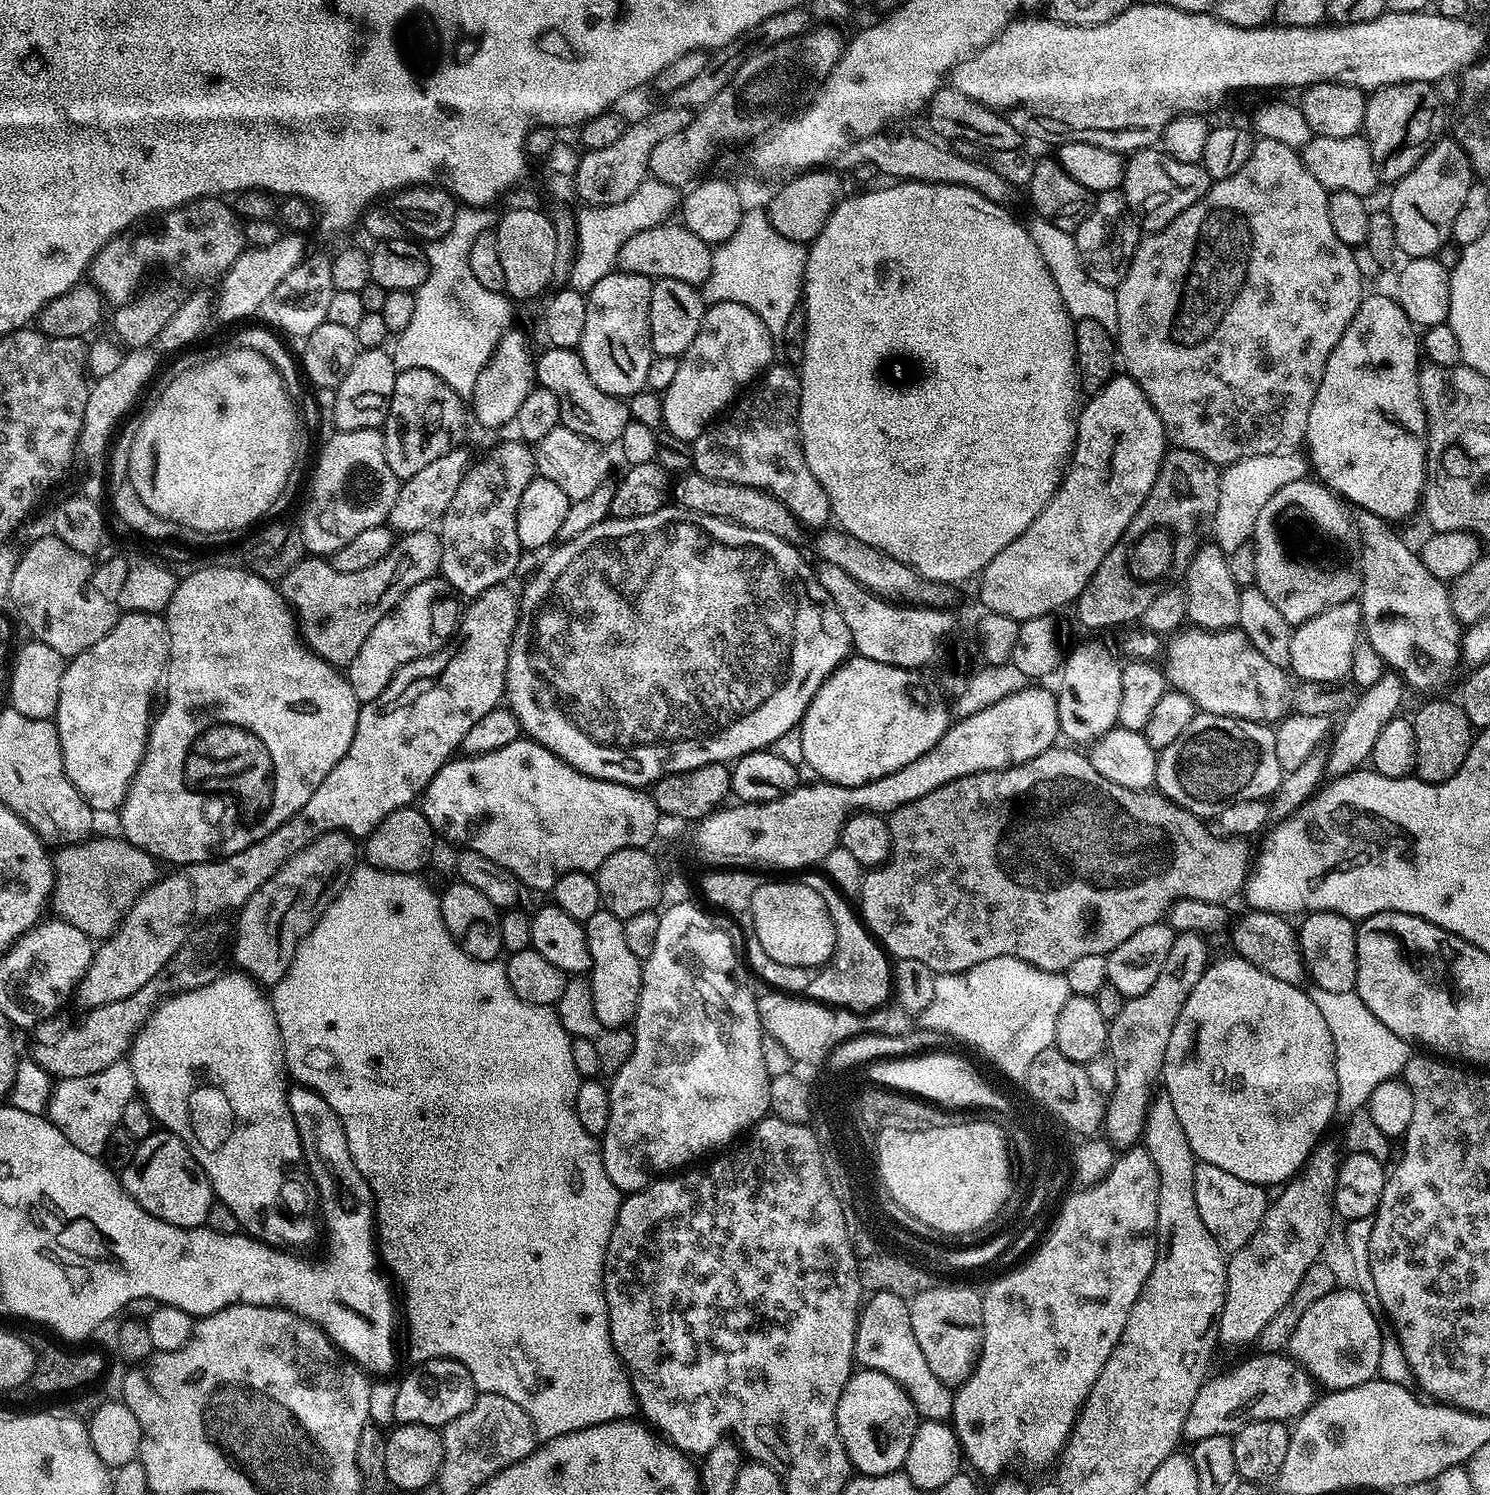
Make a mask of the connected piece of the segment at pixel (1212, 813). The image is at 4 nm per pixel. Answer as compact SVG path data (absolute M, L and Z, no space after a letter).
M1197 711L1196 717L1170 746L1159 749L1156 758L1155 787L1179 808L1201 818L1216 818L1227 807L1251 800L1267 801L1278 790L1285 772L1280 769L1278 750L1274 750L1276 733L1269 725L1253 720L1240 720L1236 716L1219 716Z

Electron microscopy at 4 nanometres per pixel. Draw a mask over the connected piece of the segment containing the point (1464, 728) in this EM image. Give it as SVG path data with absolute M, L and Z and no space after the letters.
M1455 699L1428 700L1416 713L1411 713L1410 719L1416 751L1415 779L1424 780L1428 784L1446 782L1460 769L1462 762L1466 762L1466 754L1474 739L1472 723Z

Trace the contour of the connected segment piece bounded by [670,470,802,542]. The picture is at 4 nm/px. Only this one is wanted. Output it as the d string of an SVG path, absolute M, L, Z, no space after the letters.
M692 470L687 474L675 477L676 485L671 485L670 496L677 505L687 512L697 512L703 516L713 516L719 520L729 520L732 524L741 524L743 528L758 530L766 534L774 534L789 542L799 541L801 527L795 517L788 513L787 508L766 492L754 488L742 488L737 484L726 484L711 480Z

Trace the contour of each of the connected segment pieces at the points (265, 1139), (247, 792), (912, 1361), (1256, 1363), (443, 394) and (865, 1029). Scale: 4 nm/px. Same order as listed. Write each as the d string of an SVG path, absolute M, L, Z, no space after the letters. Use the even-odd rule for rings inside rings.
M233 972L230 976L224 974L217 975L211 984L202 986L198 990L183 992L178 996L171 996L165 999L156 1011L152 1013L144 1029L136 1036L130 1049L130 1061L132 1060L132 1076L135 1087L145 1104L152 1111L153 1121L163 1131L173 1132L190 1150L190 1154L202 1166L204 1173L208 1175L208 1180L212 1183L212 1190L215 1199L219 1203L230 1206L234 1210L234 1218L238 1218L241 1229L252 1239L260 1241L269 1246L282 1246L289 1244L292 1248L300 1248L303 1244L308 1244L316 1236L316 1224L318 1228L318 1204L316 1189L312 1182L312 1177L308 1175L305 1162L304 1151L298 1138L298 1130L294 1122L294 1114L290 1114L288 1105L289 1081L284 1081L286 1077L286 1050L282 1046L282 1038L278 1030L279 1019L272 1009L272 1001L267 995L263 996L261 989L256 987L246 976ZM288 1167L292 1168L292 1188L288 1185Z
M235 566L236 568L200 568L197 572L192 572L188 577L181 579L174 590L174 598L170 598L170 606L166 613L168 622L168 670L166 673L166 684L168 680L168 693L164 696L164 709L151 721L150 731L148 734L148 745L144 747L144 757L140 763L140 768L136 772L136 776L132 779L132 785L128 787L128 793L124 799L124 804L118 809L118 817L120 816L120 828L123 839L128 840L149 856L157 861L165 860L166 863L172 864L168 866L183 866L186 864L204 864L208 860L221 860L223 856L230 854L238 854L242 850L246 850L246 846L250 846L254 842L258 842L262 838L266 838L266 834L270 834L274 830L278 830L278 826L282 826L282 822L286 822L295 812L302 810L302 806L306 806L310 794L314 794L314 790L318 790L318 786L322 786L322 778L326 778L326 774L330 774L330 770L334 770L334 766L338 766L338 762L342 758L342 754L346 754L346 750L350 750L350 738L354 738L354 726L358 726L358 714L360 713L361 702L358 698L354 698L354 690L348 684L348 677L343 671L337 670L333 665L327 664L320 656L311 651L307 644L304 643L296 623L295 615L288 603L284 601L284 595L280 593L279 587L273 581L264 580L258 574L248 571L243 566Z
M874 1292L863 1301L860 1317L856 1319L854 1350L855 1363L861 1369L886 1374L894 1378L894 1382L898 1382L902 1390L906 1390L910 1402L914 1402L920 1420L947 1421L951 1417L953 1389L944 1384L942 1378L938 1378L938 1374L934 1374L934 1370L930 1370L929 1364L926 1363L926 1358L922 1355L922 1346L918 1346L918 1338L914 1338L914 1326L910 1326L910 1304L905 1297L895 1296L889 1292Z
M1275 1352L1259 1355L1242 1361L1225 1376L1218 1376L1214 1380L1205 1379L1184 1423L1185 1441L1195 1442L1202 1438L1210 1438L1214 1434L1235 1434L1243 1424L1255 1420L1288 1422L1303 1415L1311 1407L1318 1396L1317 1385L1295 1360L1287 1354Z
M421 368L397 371L390 410L382 425L386 462L397 480L409 480L463 441L464 410L466 414L465 401L438 374Z
M768 990L765 993L765 996L760 994L756 997L760 1027L788 1051L789 1057L795 1063L796 1060L800 1064L827 1061L833 1047L864 1033L905 1033L910 1028L910 1017L892 1006L876 1008L870 1013L861 1014L848 1008L835 1008L807 998L797 998L787 992Z

